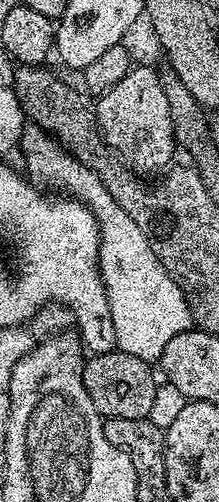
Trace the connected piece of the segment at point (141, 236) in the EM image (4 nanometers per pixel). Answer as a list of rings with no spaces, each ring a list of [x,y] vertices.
[[[27,123],[21,132],[20,143],[18,145],[20,156],[27,169],[28,178],[37,185],[47,183],[59,187],[68,193],[74,200],[88,206],[97,221],[100,231],[100,251],[98,253],[98,268],[101,271],[101,279],[106,289],[108,297],[109,311],[115,330],[115,347],[125,354],[135,355],[136,358],[155,363],[160,360],[163,347],[175,337],[192,326],[190,307],[186,301],[185,293],[179,287],[171,275],[167,274],[167,269],[159,262],[155,251],[151,250],[150,241],[145,232],[137,223],[124,211],[115,199],[111,198],[111,193],[103,186],[102,181],[89,168],[86,167],[73,154],[67,153],[66,148],[48,131],[34,123]]]

